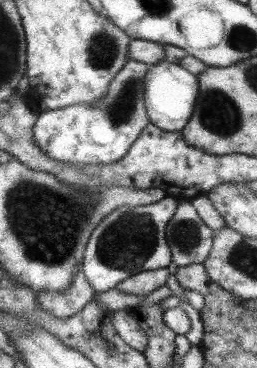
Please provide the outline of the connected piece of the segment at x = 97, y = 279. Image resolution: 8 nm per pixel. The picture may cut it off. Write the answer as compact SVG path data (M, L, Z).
M165 196L148 206L120 206L106 214L86 242L81 271L95 294L118 288L121 282L141 272L163 269L172 261L165 229L177 209L177 199Z

